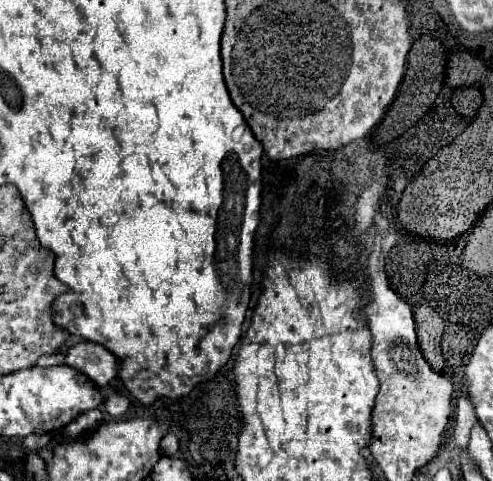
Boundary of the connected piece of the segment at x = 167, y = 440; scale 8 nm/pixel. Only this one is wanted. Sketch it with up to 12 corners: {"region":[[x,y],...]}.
{"region":[[165,434],[161,454],[173,456],[179,450],[175,434]]}

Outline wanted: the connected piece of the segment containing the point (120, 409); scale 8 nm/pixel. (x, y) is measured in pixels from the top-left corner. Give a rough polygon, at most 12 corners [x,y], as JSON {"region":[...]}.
{"region":[[123,394],[105,398],[105,410],[121,416],[129,408],[129,398]]}

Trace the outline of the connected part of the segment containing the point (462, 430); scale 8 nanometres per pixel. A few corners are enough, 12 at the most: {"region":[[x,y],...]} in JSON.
{"region":[[461,398],[455,412],[455,444],[469,444],[471,428],[477,424],[475,406]]}

